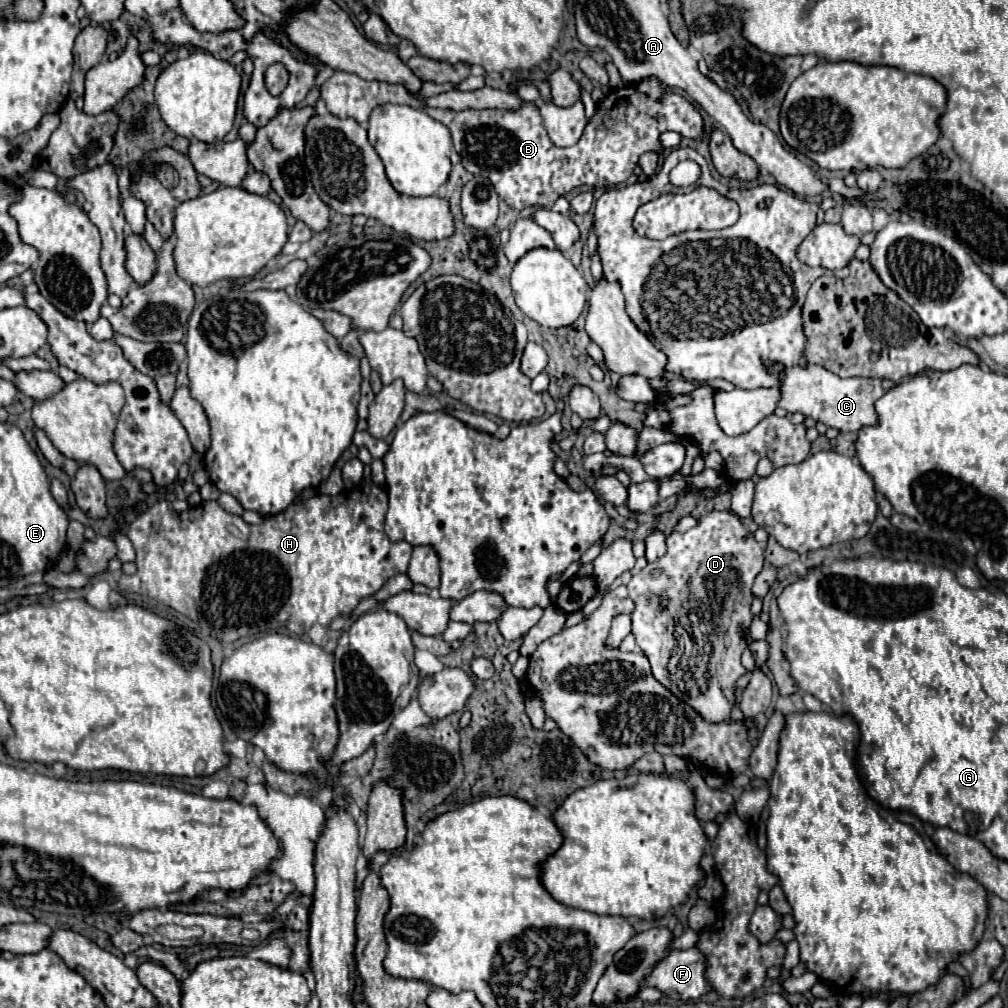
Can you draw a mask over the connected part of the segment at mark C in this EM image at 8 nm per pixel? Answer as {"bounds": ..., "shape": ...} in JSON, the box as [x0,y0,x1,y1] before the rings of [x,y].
{"bounds":[763,361,885,433],"shape":[[[763,361],[763,363],[769,373],[783,375],[779,381],[781,397],[777,401],[777,407],[785,409],[787,413],[801,413],[805,417],[825,423],[827,427],[835,427],[841,433],[855,433],[863,425],[877,423],[877,413],[873,403],[885,393],[883,383],[879,379],[865,379],[865,377],[839,379],[835,373],[827,371],[821,365],[785,367],[781,363],[771,363],[771,361]]]}

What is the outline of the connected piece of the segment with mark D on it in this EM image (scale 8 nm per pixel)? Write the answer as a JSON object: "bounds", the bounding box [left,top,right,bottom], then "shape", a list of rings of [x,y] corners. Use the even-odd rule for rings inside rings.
{"bounds":[627,511,763,723],"shape":[[[713,511],[699,519],[699,525],[685,531],[685,533],[671,533],[667,537],[667,553],[663,559],[655,563],[647,563],[645,569],[635,573],[631,581],[627,583],[629,597],[635,601],[635,611],[631,613],[633,619],[633,635],[635,643],[641,647],[645,657],[651,663],[653,677],[669,689],[675,697],[679,697],[683,703],[689,703],[707,723],[721,723],[729,719],[729,713],[733,709],[733,679],[739,677],[733,675],[733,651],[745,649],[745,639],[737,635],[737,625],[745,625],[749,629],[751,623],[751,585],[755,575],[763,567],[763,547],[755,541],[753,533],[747,531],[741,523],[741,519],[735,513],[727,511]],[[653,569],[659,569],[659,575],[651,575]],[[661,589],[677,589],[677,597],[673,595],[669,607],[659,615],[653,605],[643,605],[643,595],[657,595]],[[721,655],[723,667],[721,667],[721,687],[717,679]]]}

